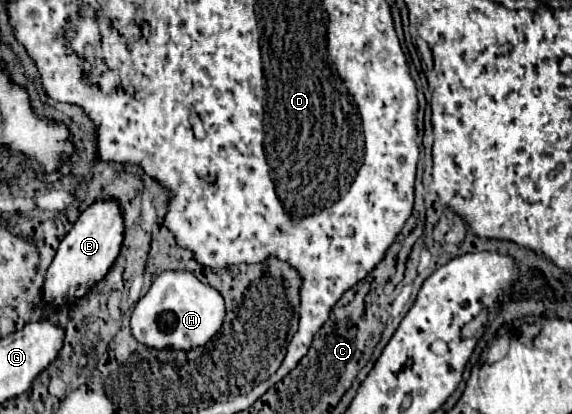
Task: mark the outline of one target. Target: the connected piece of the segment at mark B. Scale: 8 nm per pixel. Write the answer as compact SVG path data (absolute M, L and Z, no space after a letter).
M116 199L94 201L74 223L72 231L62 239L58 253L48 269L48 277L42 289L46 303L54 307L70 305L76 299L84 297L92 285L96 285L112 267L114 259L120 253L124 239L124 219Z

